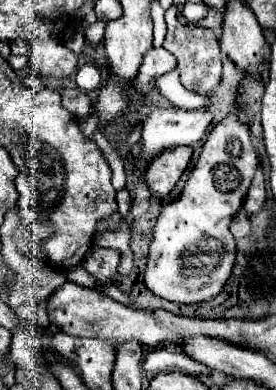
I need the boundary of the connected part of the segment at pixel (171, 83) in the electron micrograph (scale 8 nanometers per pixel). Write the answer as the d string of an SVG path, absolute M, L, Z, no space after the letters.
M170 70L168 74L160 76L156 80L156 90L166 96L176 108L188 108L188 110L196 110L196 108L208 108L212 106L214 98L212 96L204 96L204 94L196 94L186 90L180 84L180 76L178 70Z

